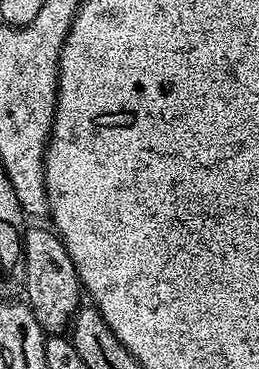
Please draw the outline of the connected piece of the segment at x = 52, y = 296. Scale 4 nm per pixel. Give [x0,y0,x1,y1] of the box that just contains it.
[22,225,82,336]

